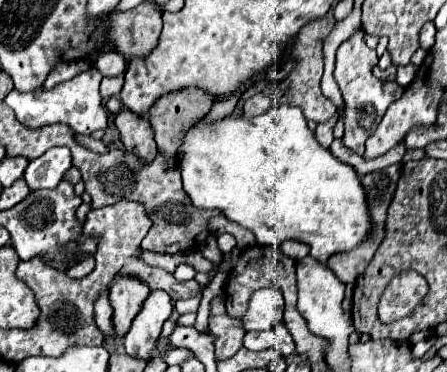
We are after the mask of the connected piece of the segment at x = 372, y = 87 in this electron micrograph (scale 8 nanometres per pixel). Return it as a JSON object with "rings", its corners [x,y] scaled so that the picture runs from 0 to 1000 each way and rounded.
{"rings":[[[805,78],[790,102],[781,102],[776,113],[767,113],[758,124],[754,161],[749,161],[749,194],[745,194],[745,210],[767,253],[767,269],[772,269],[767,387],[799,414],[812,414],[817,376],[834,360],[834,349],[852,328],[861,296],[870,290],[870,280],[879,280],[902,253],[902,237],[888,220],[857,220],[834,204],[832,185],[843,175],[848,156],[839,134],[817,118],[812,108],[817,91],[817,83]]]}

